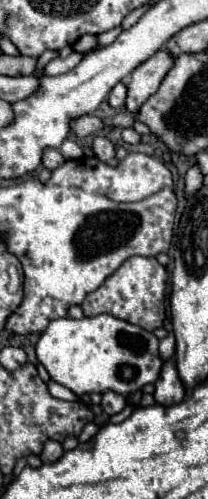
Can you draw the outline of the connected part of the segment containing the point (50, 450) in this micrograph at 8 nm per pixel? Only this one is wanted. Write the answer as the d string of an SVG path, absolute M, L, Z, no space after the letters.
M49 440L49 444L45 444L45 448L43 448L43 452L41 452L41 460L43 460L45 464L57 462L61 456L63 456L63 448L61 448L61 444L57 444L57 442L53 442L53 440Z

